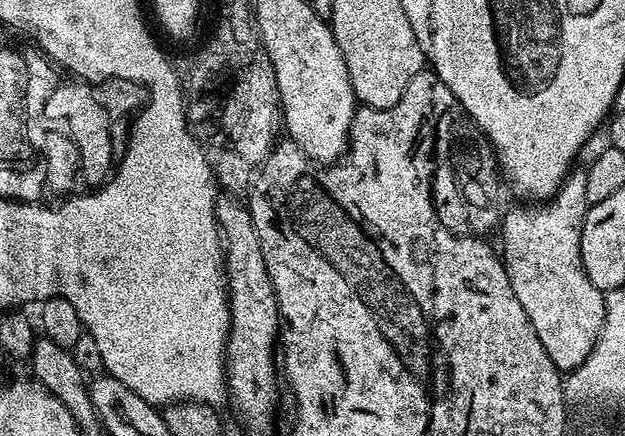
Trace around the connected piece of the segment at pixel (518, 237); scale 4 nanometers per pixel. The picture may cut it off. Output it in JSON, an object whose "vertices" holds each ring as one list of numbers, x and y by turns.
{"vertices":[[577,167,557,188,555,196,536,207,529,207,533,209,511,210,506,217,504,214,503,224,500,226,501,233,505,236,503,260,511,283,511,291,515,291,515,299,523,303,523,311,527,311,527,319,531,319,531,327,535,327,535,335,539,335,539,343,543,343,543,351,551,355,551,363,555,363,555,367,562,371,578,369,587,359,587,355,591,355,599,339,599,331,603,331,605,322,605,293,599,287,595,287,591,279,587,279,581,254,583,219,589,207,587,175,584,168]]}

